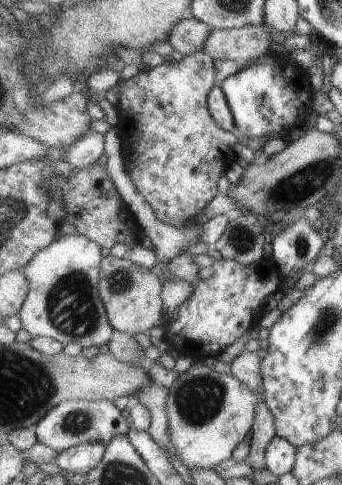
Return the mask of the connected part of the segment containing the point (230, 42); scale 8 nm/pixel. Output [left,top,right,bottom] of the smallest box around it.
[205,25,274,61]

